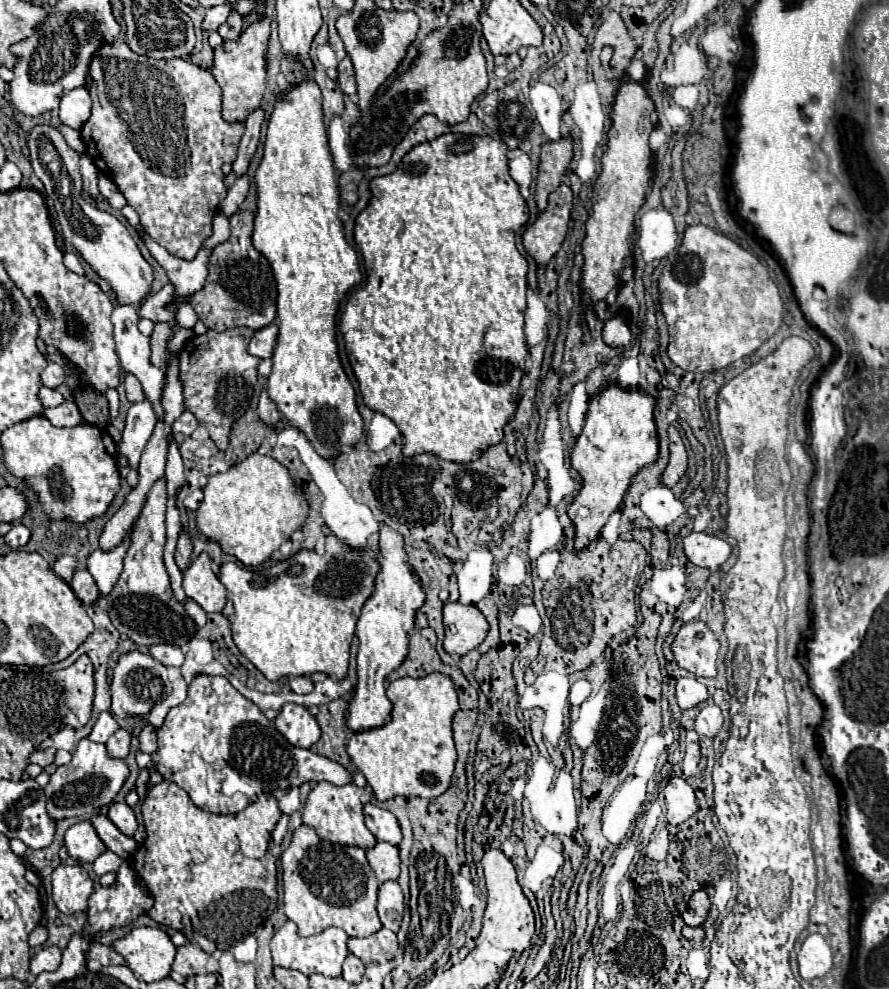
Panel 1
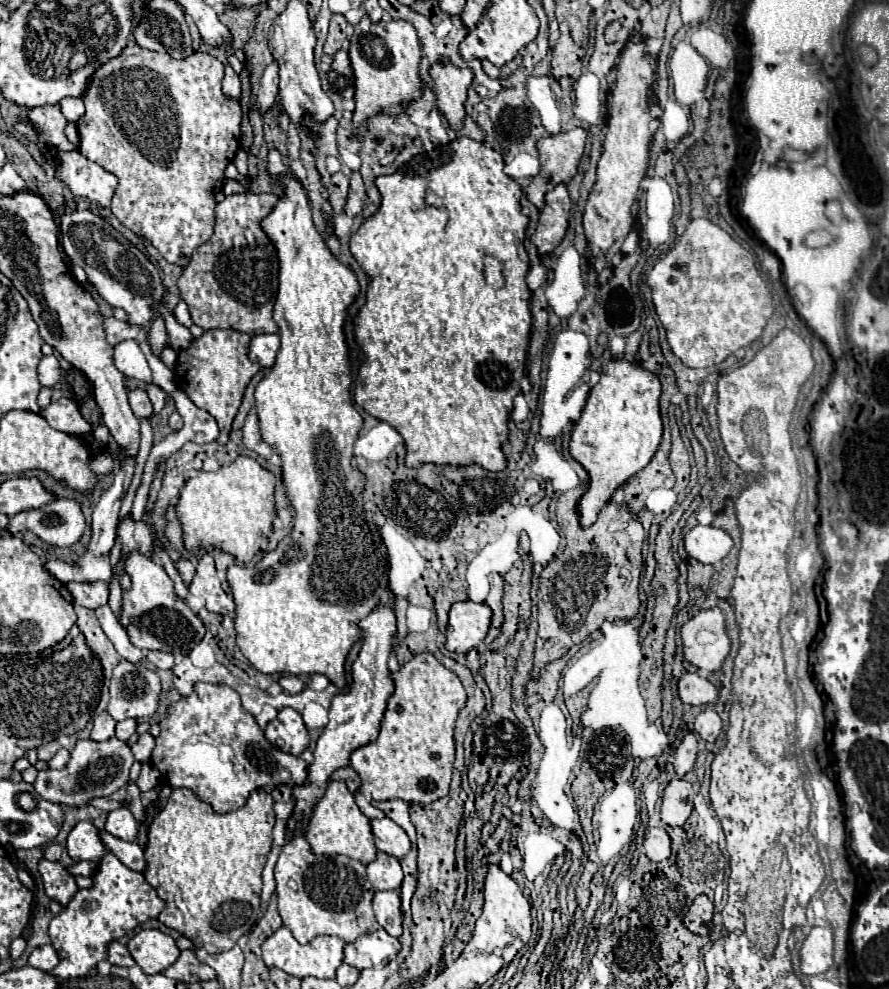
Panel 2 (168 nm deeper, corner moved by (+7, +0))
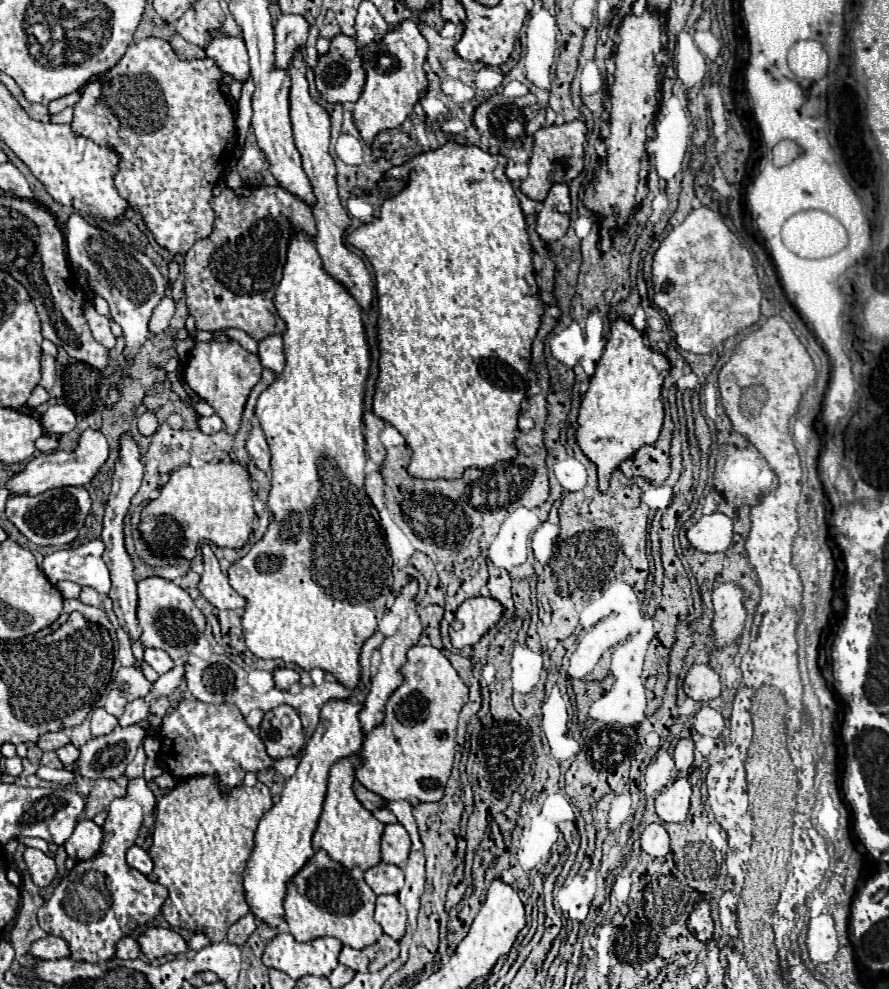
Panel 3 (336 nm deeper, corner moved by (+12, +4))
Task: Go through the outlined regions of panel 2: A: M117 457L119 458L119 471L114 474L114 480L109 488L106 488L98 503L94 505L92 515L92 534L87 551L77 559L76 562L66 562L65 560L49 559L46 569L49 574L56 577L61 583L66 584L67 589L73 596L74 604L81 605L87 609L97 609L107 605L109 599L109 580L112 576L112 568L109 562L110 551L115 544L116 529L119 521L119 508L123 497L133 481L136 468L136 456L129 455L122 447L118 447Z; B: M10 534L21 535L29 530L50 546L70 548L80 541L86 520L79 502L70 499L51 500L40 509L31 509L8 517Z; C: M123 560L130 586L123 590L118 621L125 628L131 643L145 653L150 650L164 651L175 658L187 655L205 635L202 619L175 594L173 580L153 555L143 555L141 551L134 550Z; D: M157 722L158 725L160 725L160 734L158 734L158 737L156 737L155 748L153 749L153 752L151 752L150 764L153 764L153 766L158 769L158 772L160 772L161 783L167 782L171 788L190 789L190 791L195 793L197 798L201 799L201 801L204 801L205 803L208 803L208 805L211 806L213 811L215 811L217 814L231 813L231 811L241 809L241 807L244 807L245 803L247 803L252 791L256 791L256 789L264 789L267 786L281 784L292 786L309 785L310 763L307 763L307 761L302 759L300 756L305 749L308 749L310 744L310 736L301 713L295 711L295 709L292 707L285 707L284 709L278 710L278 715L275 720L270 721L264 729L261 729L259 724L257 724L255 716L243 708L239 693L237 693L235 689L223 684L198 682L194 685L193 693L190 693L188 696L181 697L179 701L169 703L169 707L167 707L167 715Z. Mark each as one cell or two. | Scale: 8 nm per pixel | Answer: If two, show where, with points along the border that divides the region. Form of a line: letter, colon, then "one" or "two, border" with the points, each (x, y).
A: two, border (107, 582), (105, 580), (72, 580), (66, 584)
B: one
C: one
D: two, border (264, 729), (264, 735), (278, 748), (299, 756)

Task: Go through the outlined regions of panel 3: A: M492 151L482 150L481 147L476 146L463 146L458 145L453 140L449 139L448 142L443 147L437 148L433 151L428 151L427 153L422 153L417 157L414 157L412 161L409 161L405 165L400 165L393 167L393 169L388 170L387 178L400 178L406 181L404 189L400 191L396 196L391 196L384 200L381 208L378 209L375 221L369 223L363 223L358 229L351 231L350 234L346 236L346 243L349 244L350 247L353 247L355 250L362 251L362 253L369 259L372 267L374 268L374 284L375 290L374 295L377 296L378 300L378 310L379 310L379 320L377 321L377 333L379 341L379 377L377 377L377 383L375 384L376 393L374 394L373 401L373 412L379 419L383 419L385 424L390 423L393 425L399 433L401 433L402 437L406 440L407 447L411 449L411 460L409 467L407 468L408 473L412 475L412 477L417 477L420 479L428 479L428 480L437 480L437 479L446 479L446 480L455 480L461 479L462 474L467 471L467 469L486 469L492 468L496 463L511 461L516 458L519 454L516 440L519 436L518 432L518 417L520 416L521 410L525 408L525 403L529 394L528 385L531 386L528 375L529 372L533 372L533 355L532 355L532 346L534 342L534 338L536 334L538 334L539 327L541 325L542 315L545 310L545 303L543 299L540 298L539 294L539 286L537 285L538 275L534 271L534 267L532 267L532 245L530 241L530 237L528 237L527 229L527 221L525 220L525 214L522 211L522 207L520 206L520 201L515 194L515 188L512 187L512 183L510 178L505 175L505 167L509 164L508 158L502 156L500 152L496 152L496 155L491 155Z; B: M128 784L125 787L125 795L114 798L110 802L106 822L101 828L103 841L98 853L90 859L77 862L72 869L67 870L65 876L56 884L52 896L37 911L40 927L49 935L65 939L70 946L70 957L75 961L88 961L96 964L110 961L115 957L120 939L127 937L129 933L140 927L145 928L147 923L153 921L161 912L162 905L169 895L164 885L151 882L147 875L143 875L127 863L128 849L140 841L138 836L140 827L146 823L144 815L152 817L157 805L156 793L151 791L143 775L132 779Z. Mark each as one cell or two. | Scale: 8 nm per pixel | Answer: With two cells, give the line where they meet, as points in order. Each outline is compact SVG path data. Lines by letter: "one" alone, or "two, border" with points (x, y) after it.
A: one
B: one

